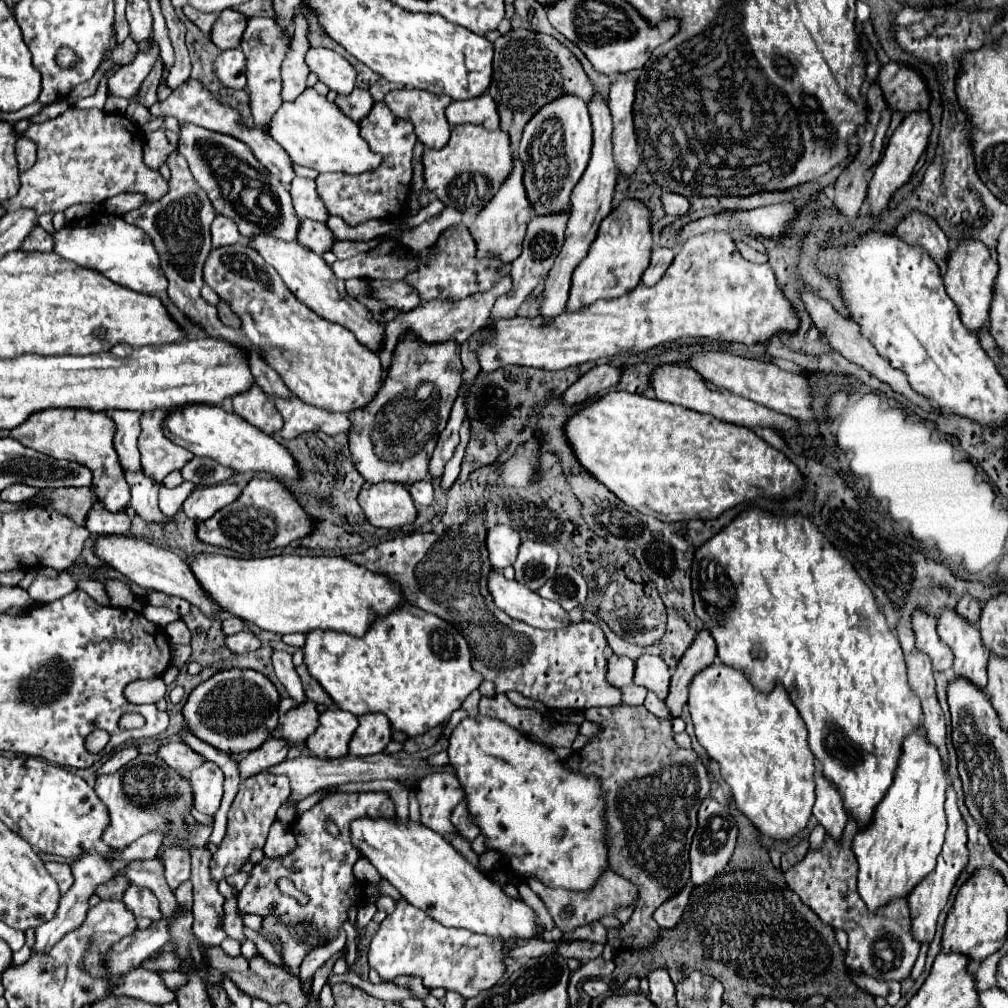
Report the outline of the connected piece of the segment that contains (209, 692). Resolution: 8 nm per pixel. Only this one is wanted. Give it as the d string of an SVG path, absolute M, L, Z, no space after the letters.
M227 669L215 673L191 691L183 707L183 719L195 737L215 749L227 755L249 753L261 747L275 731L279 719L277 707L279 693L263 673L253 669Z

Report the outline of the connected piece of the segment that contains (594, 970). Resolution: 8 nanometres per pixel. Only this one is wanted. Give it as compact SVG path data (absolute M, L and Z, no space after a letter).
M601 957L583 963L583 965L573 973L571 983L569 983L571 1007L577 1005L577 989L575 989L575 987L577 987L577 983L579 983L583 977L609 977L613 971L615 971L615 963L613 963L613 961L603 961Z

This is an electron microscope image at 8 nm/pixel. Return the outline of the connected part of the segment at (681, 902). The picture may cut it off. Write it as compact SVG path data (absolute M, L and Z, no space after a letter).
M687 883L687 887L675 899L663 903L663 907L659 907L659 911L655 911L655 921L661 925L661 929L671 929L671 927L675 927L675 923L679 923L685 907L687 907L689 893L691 893L691 883Z

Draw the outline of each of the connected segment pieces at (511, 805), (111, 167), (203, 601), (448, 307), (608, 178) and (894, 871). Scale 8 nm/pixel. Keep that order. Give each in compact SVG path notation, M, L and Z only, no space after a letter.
M485 715L463 719L449 737L447 753L449 765L465 791L467 811L481 835L485 835L487 849L501 853L501 863L513 869L523 881L535 875L547 887L587 891L605 869L611 869L605 817L607 803L603 803L603 789L595 775L571 771L551 747L535 743L511 725Z
M67 109L63 115L49 119L39 125L31 125L25 131L27 139L35 141L37 145L37 161L33 167L20 174L19 193L3 203L7 211L19 211L19 209L35 209L37 215L43 213L57 213L65 211L67 207L75 203L103 203L115 195L121 193L141 193L145 195L145 203L159 201L161 195L167 195L169 181L161 177L159 171L147 167L143 163L143 131L139 125L129 121L125 115L117 113L105 113L99 109Z
M109 535L109 537L99 537L97 539L95 553L105 563L109 563L113 569L117 569L119 573L123 573L129 581L133 581L133 583L137 583L141 587L147 587L147 589L163 591L163 593L173 595L173 597L181 597L181 599L189 601L193 607L197 607L205 617L209 617L213 621L221 619L223 609L211 599L211 595L207 595L203 591L203 587L195 579L189 563L183 557L175 555L173 551L157 547L157 545L151 545L151 543L143 541L143 539L133 539L129 535L125 535L125 537Z
M505 275L489 291L475 293L475 295L469 295L469 297L459 299L459 301L453 301L453 299L431 299L431 301L423 301L419 307L411 309L409 313L399 313L393 321L389 321L385 325L385 341L383 341L383 347L379 351L383 369L387 369L389 363L391 363L391 355L395 351L395 345L397 345L397 339L399 339L401 331L411 329L425 343L441 343L441 341L449 341L449 339L457 341L457 343L463 343L467 339L467 335L473 335L477 329L481 329L485 325L485 321L489 319L489 313L493 309L493 303L497 301L499 295L507 293L509 289L511 289L511 277Z
M595 93L595 99L587 107L589 107L591 123L593 123L593 151L591 151L591 161L587 165L587 171L583 173L583 179L575 185L575 189L571 193L571 211L569 211L571 215L569 215L567 231L565 231L563 249L557 255L553 269L549 271L549 275L545 279L539 315L547 321L565 311L565 303L567 303L569 287L571 287L571 275L573 275L577 263L589 253L589 247L595 241L595 235L599 231L601 221L613 211L611 201L613 201L613 191L615 191L615 183L617 183L617 167L615 167L613 153L611 153L611 149L613 149L611 147L611 131L613 131L611 113L609 113L609 107L599 93Z
M921 729L913 731L903 741L903 753L893 785L877 805L873 823L867 831L855 835L851 845L859 863L857 889L871 915L895 899L909 897L921 879L935 867L947 831L943 811L947 785L949 781L937 749L927 743Z

